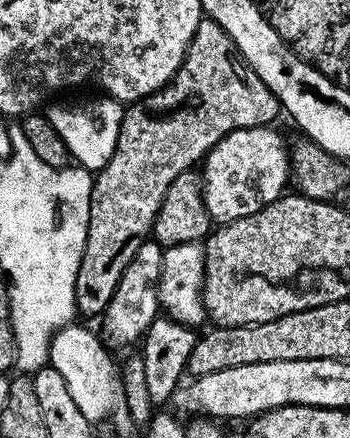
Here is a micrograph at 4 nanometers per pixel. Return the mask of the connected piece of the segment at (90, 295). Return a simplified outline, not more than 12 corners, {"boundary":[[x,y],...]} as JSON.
{"boundary":[[203,16],[97,170],[75,310],[106,310],[164,191],[278,97]]}

